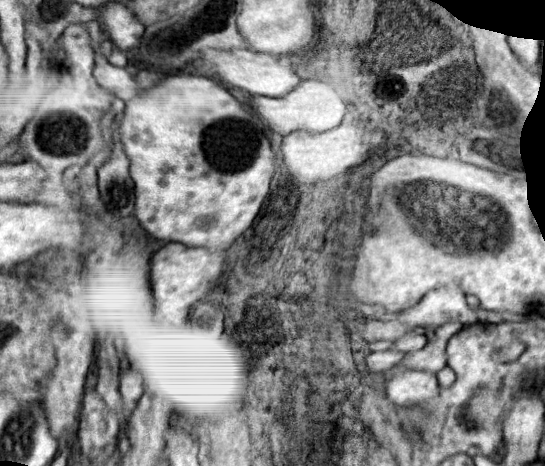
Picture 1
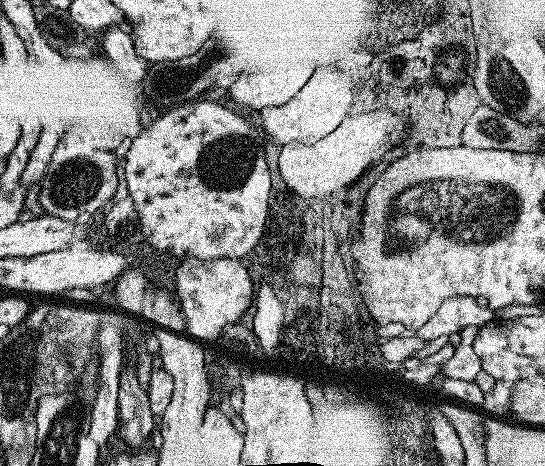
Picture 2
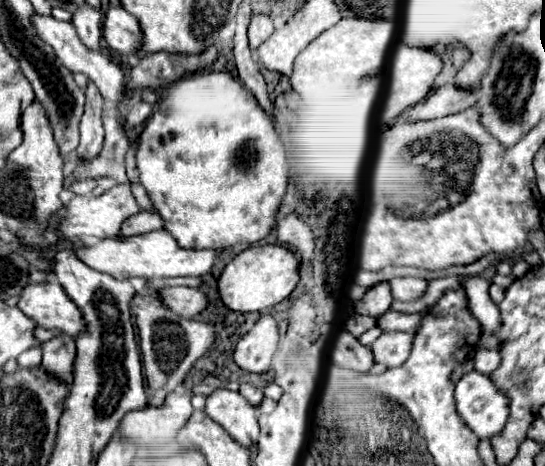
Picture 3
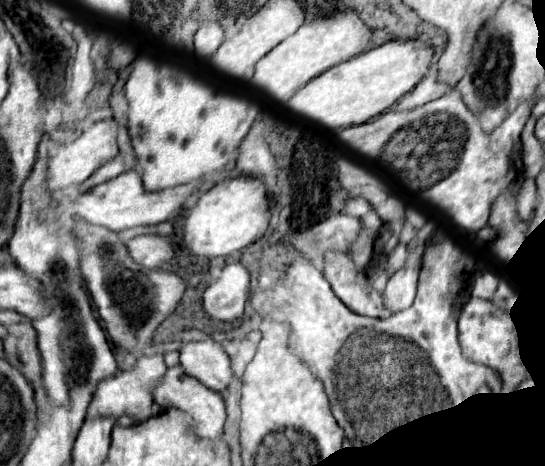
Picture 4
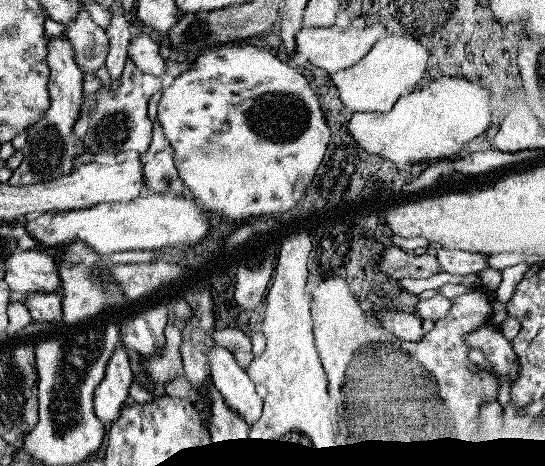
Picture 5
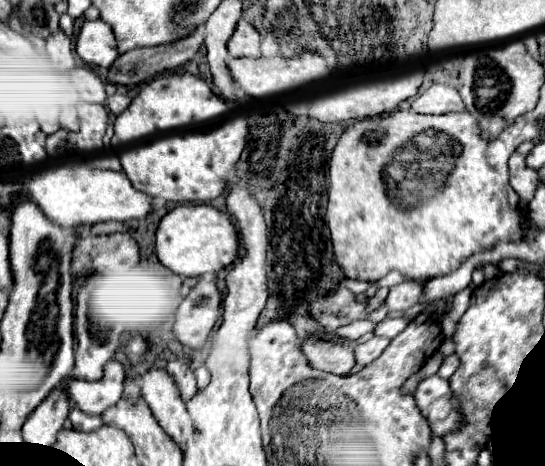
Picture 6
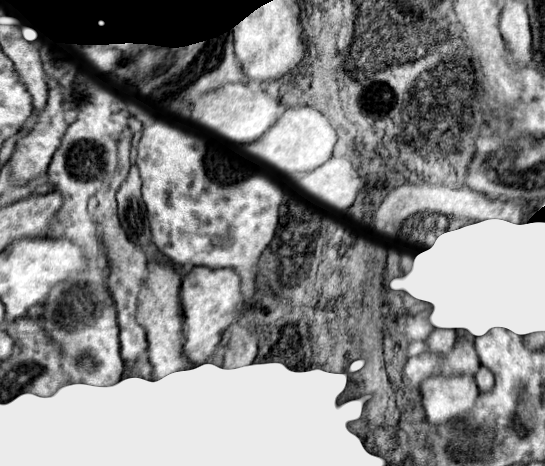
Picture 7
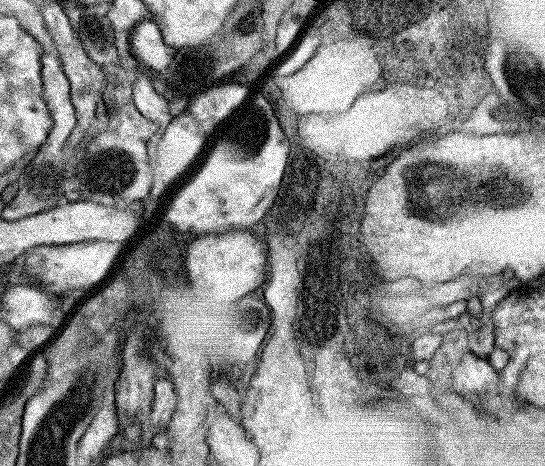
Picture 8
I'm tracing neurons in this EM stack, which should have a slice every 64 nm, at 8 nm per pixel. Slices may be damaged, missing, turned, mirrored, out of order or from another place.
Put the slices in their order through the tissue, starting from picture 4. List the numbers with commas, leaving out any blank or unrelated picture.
4, 3, 6, 5, 8, 2, 1, 7

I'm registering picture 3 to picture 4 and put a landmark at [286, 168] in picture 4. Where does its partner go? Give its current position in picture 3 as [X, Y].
[324, 238]

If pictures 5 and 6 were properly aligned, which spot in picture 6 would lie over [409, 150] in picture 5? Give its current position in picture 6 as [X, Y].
[334, 109]

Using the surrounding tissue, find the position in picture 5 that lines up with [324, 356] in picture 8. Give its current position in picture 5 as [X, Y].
[328, 296]

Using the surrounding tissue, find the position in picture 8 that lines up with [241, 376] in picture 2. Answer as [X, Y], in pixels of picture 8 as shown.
[248, 393]

